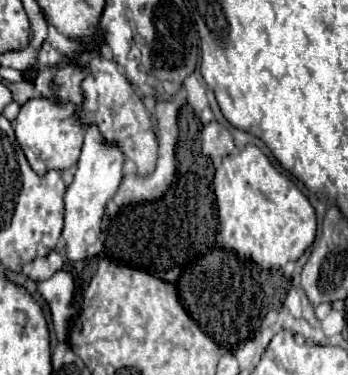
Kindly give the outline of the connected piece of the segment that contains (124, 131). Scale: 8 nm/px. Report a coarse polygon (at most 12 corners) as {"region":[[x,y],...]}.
{"region":[[96,55],[82,81],[80,123],[96,125],[146,177],[156,137],[142,99]]}

